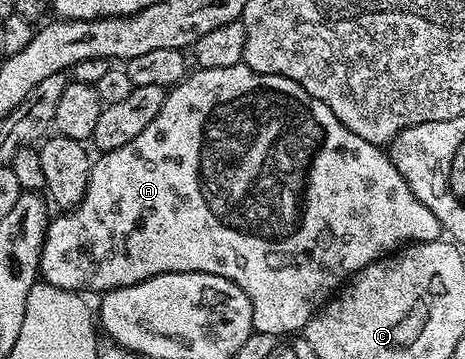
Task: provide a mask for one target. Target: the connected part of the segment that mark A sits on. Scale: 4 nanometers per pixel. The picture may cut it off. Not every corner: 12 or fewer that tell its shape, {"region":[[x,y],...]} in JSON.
{"region":[[195,68],[38,272],[281,338],[442,224],[292,79]]}

